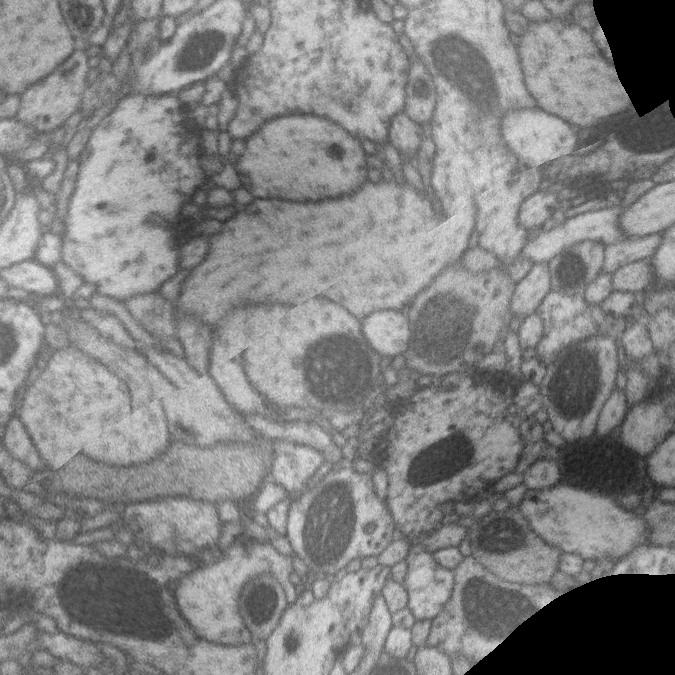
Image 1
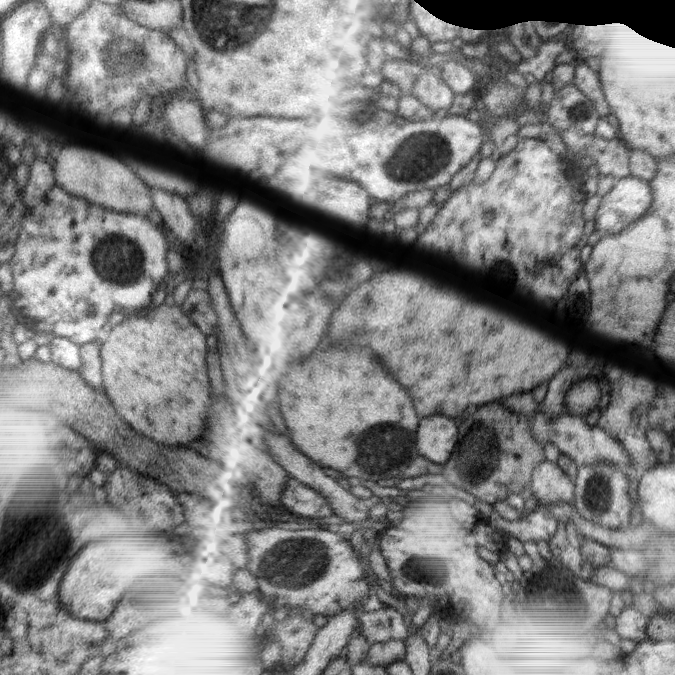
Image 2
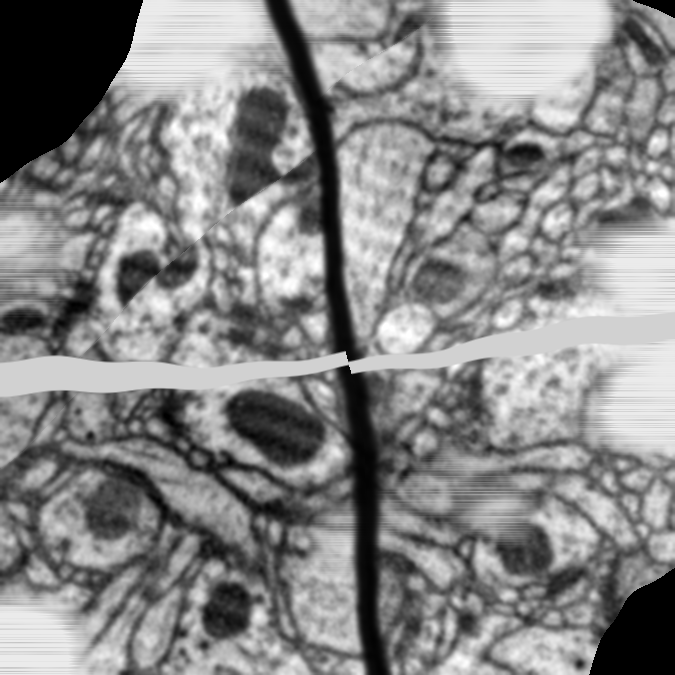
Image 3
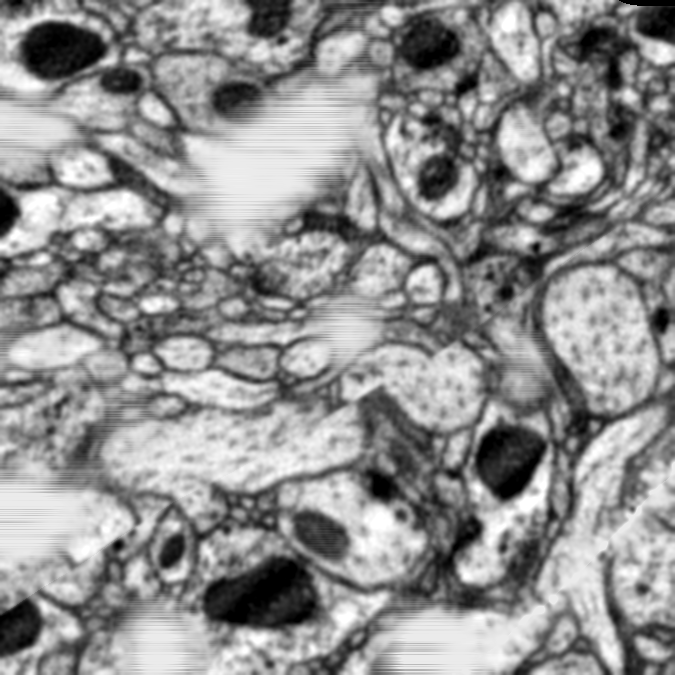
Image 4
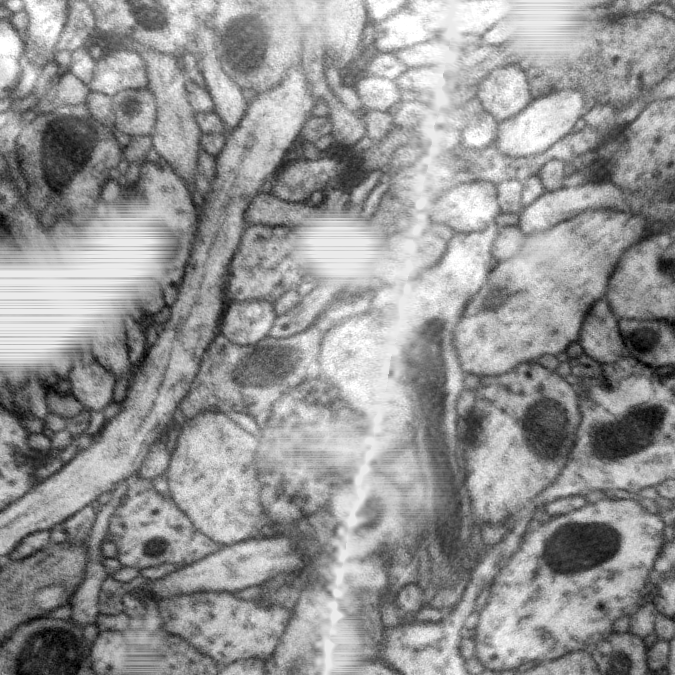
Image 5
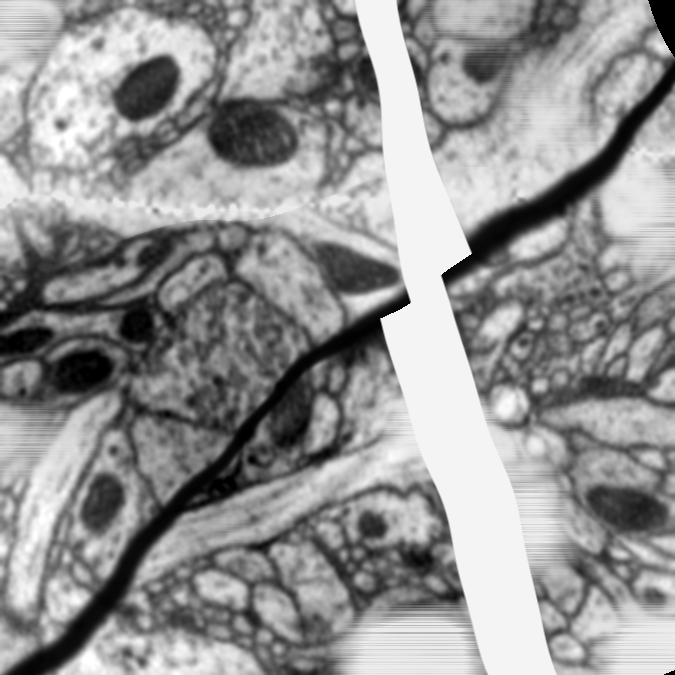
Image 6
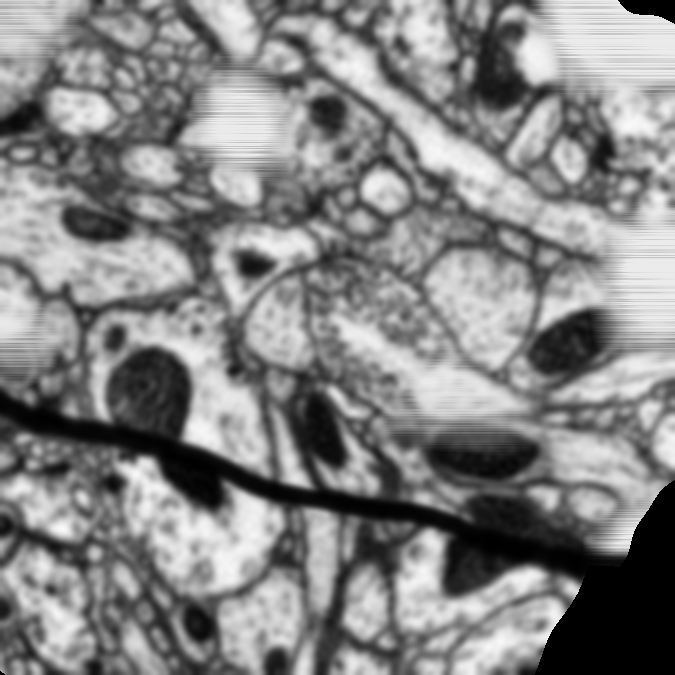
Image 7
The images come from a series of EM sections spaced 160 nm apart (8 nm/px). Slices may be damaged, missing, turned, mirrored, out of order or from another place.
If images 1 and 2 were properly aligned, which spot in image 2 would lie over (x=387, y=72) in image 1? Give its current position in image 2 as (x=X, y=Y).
(x=553, y=284)

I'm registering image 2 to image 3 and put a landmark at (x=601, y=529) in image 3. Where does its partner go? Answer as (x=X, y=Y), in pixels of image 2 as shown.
(x=333, y=617)

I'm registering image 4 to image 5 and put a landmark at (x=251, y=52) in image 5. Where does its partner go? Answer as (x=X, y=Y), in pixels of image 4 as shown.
(x=241, y=112)

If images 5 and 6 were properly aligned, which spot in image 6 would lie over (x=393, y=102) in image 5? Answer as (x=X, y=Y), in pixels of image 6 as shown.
(x=593, y=347)

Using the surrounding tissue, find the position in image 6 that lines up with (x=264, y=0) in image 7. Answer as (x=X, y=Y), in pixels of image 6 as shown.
(x=563, y=454)

